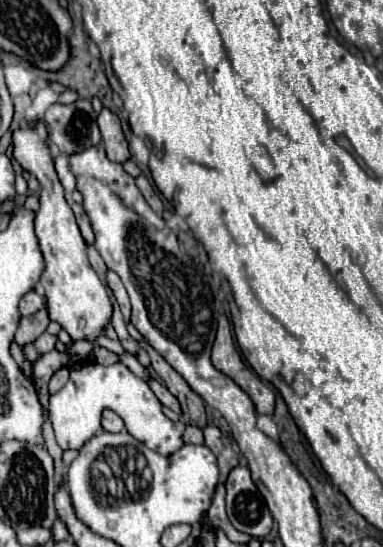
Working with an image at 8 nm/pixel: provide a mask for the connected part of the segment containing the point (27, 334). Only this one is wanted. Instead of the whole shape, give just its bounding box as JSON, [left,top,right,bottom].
[16,307,50,347]

